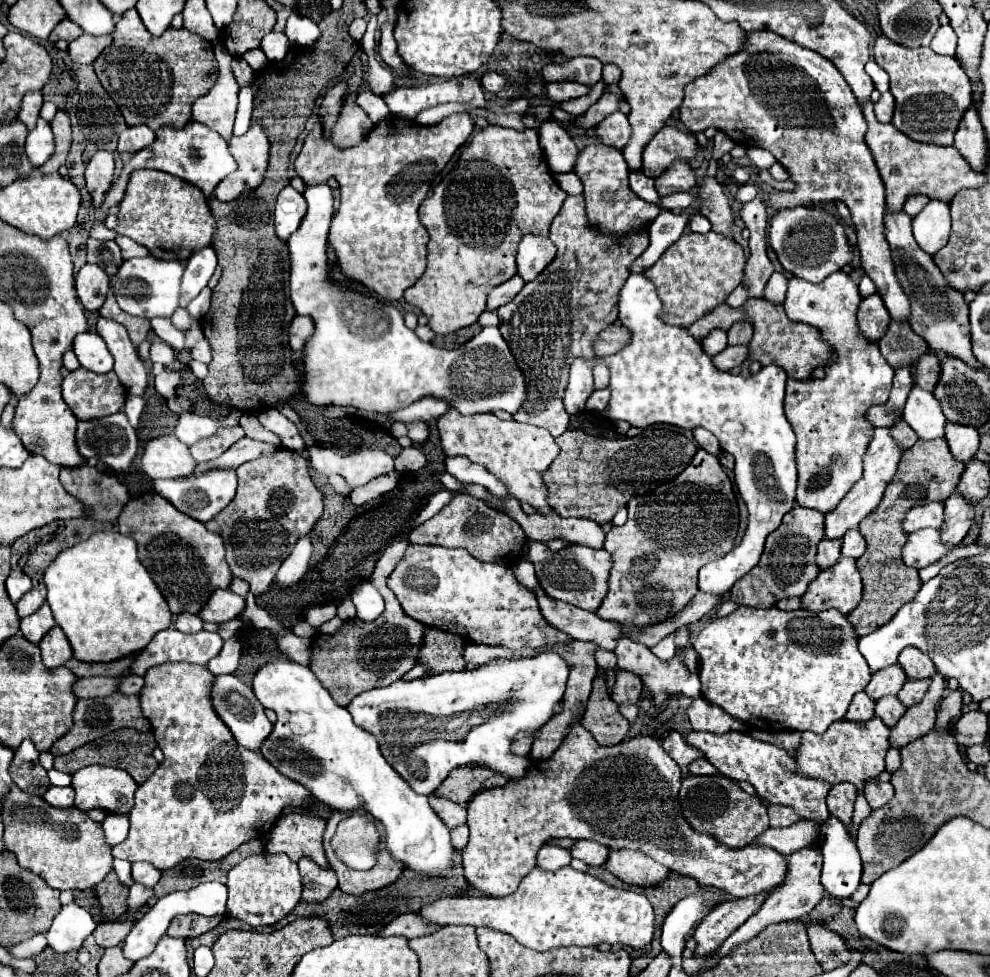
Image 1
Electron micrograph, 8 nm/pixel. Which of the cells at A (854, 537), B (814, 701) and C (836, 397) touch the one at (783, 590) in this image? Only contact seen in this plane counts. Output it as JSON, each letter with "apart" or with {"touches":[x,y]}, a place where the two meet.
{"A":"apart","B":{"touches":[756,607]},"C":{"touches":[811,508]}}

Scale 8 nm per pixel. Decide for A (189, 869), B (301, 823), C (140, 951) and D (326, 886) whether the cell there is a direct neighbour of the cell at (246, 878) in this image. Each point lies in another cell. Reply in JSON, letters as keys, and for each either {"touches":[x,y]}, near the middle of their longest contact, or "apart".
{"A":{"touches":[240,862]},"B":{"touches":[284,855]},"C":{"touches":[227,898]},"D":{"touches":[301,881]}}

